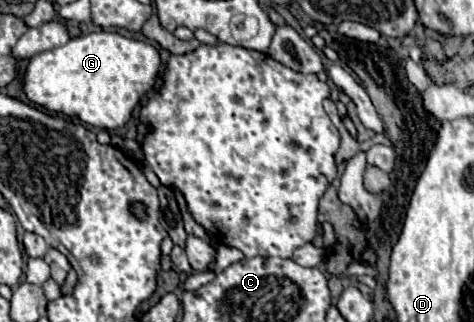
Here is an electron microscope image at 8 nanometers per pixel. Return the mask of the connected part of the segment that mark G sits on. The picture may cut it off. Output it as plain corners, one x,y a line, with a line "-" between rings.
94,32
78,38
70,38
64,46
52,48
46,52
40,52
30,58
24,78
22,78
22,90
28,96
30,102
44,106
48,112
64,114
68,118
80,120
82,124
114,130
128,122
134,106
140,102
140,98
154,86
156,74
160,68
160,56
158,50
142,40
124,38
118,32

